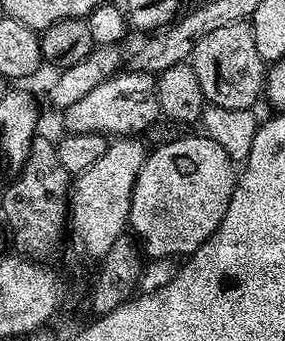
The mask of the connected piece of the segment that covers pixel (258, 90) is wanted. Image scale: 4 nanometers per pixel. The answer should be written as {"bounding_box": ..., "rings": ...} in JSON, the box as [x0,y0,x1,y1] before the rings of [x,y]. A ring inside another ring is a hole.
{"bounding_box":[192,22,268,111],"rings":[[[249,22],[224,25],[208,33],[208,37],[196,45],[192,66],[196,81],[200,81],[200,89],[211,107],[249,111],[257,108],[258,98],[263,98],[268,67],[256,49]]]}

